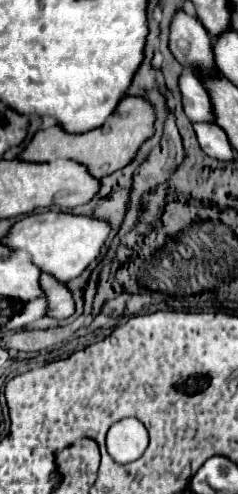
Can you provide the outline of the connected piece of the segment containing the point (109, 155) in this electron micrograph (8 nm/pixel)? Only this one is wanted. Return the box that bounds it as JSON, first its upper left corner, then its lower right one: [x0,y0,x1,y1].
[20,95,156,177]

